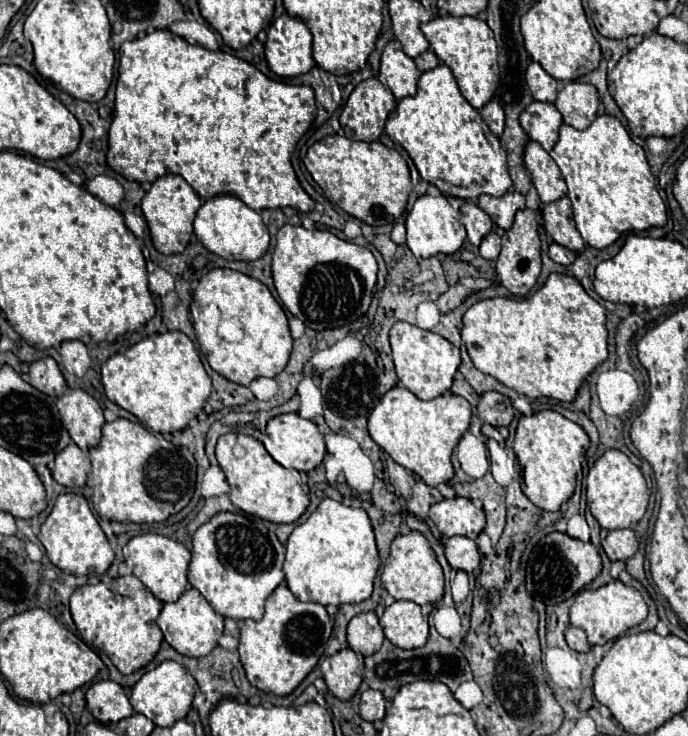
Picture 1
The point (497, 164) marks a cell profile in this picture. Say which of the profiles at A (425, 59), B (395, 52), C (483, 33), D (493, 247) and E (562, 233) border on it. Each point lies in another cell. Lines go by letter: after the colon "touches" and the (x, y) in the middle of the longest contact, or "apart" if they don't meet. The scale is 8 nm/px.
A: touches (431, 68)
B: touches (416, 89)
C: touches (458, 87)
D: apart
E: apart

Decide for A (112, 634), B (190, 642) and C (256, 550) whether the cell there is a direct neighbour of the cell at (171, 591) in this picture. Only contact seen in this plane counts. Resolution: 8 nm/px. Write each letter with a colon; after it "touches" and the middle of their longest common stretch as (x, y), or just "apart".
A: touches (147, 588)
B: touches (178, 597)
C: touches (188, 567)

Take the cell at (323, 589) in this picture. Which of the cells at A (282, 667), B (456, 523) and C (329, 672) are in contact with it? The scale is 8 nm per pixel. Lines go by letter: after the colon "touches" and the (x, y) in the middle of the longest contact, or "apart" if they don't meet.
A: touches (300, 599)
B: apart
C: apart

